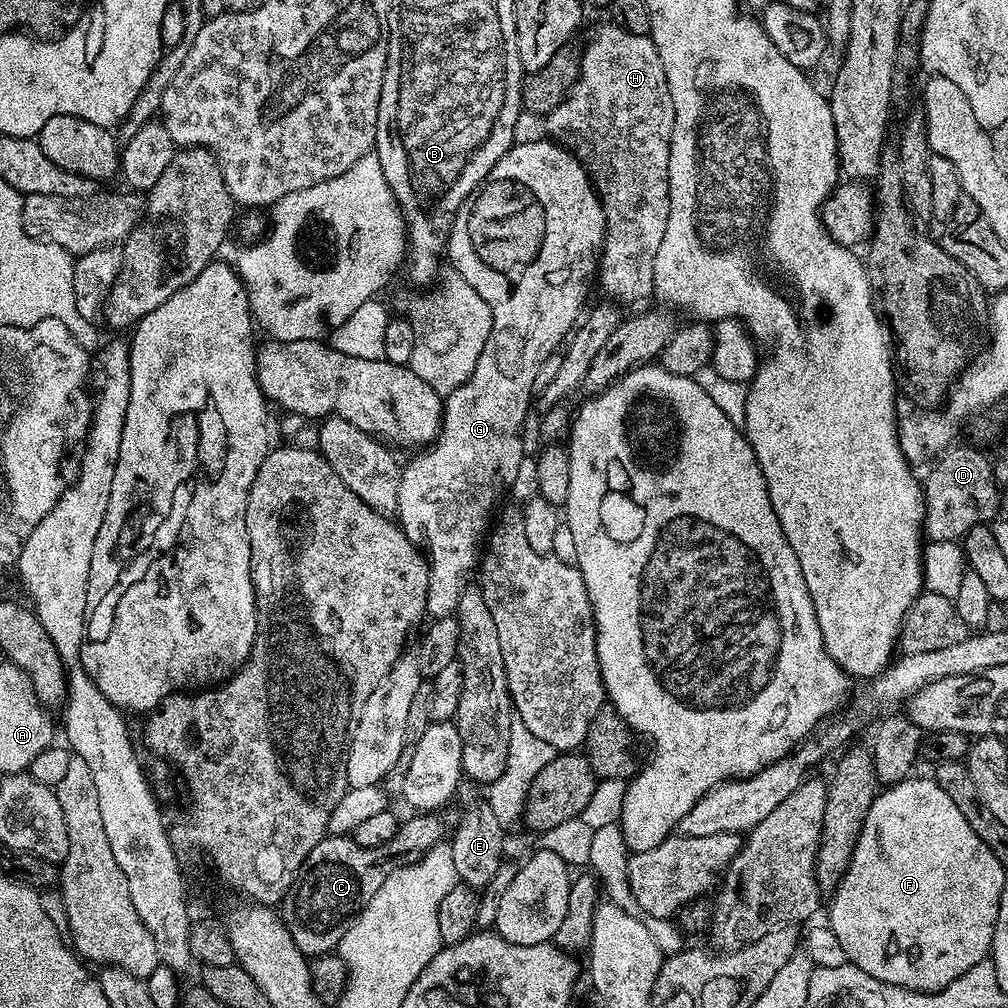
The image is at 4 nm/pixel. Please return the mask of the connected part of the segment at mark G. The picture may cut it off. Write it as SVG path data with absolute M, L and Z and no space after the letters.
M548 138L525 144L513 143L511 150L494 166L492 176L496 178L485 180L462 202L452 223L446 249L454 271L470 282L470 286L482 294L482 302L490 306L490 338L486 338L486 346L482 346L474 374L443 397L444 417L440 423L438 445L444 452L421 451L424 452L421 456L403 465L398 486L395 511L398 523L413 542L423 545L430 561L426 612L432 620L441 620L457 611L459 598L468 584L466 576L471 572L473 575L481 559L486 533L501 503L500 495L509 491L518 464L526 456L520 431L524 428L528 407L531 409L534 404L534 378L542 362L557 355L558 349L577 327L585 311L588 287L597 279L604 247L606 218L600 197L578 157L561 144Z

